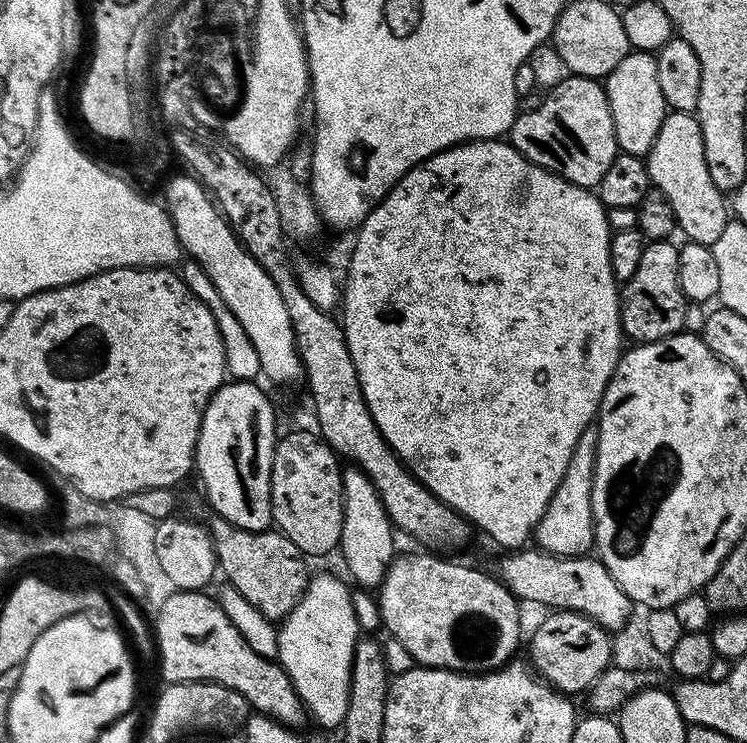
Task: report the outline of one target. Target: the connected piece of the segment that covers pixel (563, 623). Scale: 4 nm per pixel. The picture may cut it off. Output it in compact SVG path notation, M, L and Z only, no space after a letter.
M552 610L549 616L532 632L532 637L527 637L528 656L535 673L541 680L551 684L558 692L573 694L572 692L587 693L592 684L609 668L612 661L613 637L609 629L604 628L598 622L594 622L589 616L581 612L569 612L567 610Z

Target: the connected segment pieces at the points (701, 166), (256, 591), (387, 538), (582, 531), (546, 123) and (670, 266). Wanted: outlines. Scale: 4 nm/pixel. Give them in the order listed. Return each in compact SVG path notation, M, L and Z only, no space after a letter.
M669 111L662 130L658 130L658 138L654 138L654 146L648 151L646 163L655 191L666 194L670 206L674 206L679 231L684 231L694 244L711 246L718 241L730 219L730 204L725 193L714 186L710 170L706 170L702 126L693 113Z
M220 515L210 516L206 520L206 527L212 536L219 571L228 575L227 583L238 590L238 594L242 594L250 606L258 606L258 610L262 610L268 620L283 621L308 588L309 561L304 553L278 530L251 532L236 528Z
M348 466L343 469L344 513L342 514L342 538L339 555L344 555L348 572L364 588L379 589L388 567L397 555L396 540L392 537L394 525L389 520L382 498L360 468Z
M594 426L582 430L582 438L578 438L578 446L574 446L574 454L570 454L570 466L566 466L566 474L562 474L562 482L558 482L558 490L554 490L554 498L550 498L538 522L534 540L537 540L535 543L547 555L583 556L593 547L596 531L592 525L592 483L597 442L598 430Z
M565 75L565 80L529 112L521 111L512 124L510 142L526 159L556 173L563 180L595 189L617 154L614 118L599 79Z
M671 239L645 243L638 270L629 280L623 281L620 293L620 327L623 335L636 344L653 344L667 336L685 331L684 319L689 301L682 294L678 282L679 247Z

